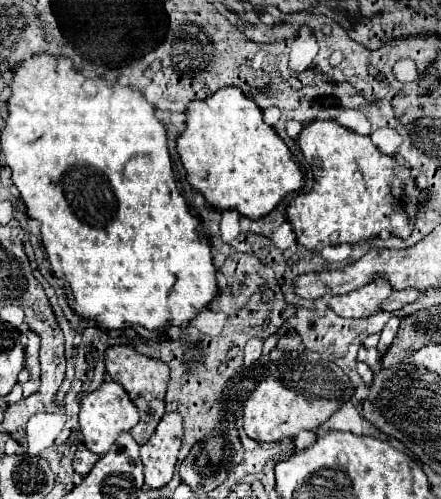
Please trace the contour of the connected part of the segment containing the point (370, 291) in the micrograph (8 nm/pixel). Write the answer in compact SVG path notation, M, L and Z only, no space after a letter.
M375 279L361 289L345 295L333 295L329 307L339 317L369 317L381 309L381 303L393 293L391 283L385 279Z

